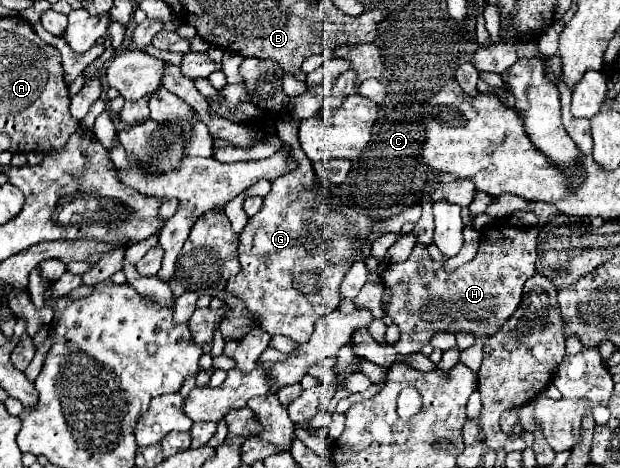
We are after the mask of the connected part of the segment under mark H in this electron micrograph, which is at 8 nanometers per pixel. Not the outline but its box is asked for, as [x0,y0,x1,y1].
[381,201,561,353]

